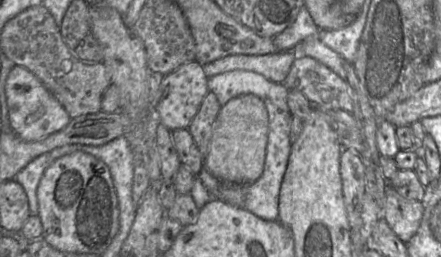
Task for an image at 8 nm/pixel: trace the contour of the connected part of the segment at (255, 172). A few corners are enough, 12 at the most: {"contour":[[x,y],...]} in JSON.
{"contour":[[262,99],[221,106],[204,167],[222,183],[263,173],[269,134]]}

